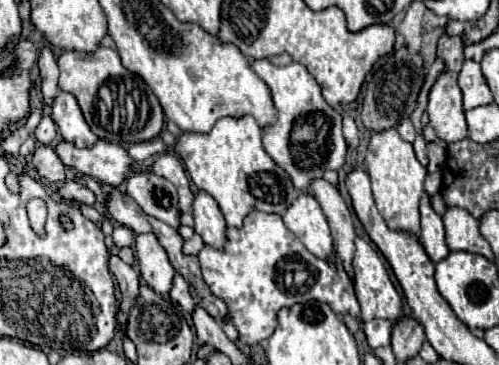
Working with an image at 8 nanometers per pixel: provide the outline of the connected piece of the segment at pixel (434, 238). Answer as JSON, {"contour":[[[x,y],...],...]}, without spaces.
{"contour":[[[424,193],[420,199],[420,213],[422,213],[422,231],[420,231],[420,241],[428,253],[428,257],[438,263],[440,259],[444,259],[450,249],[444,243],[444,225],[440,215],[432,209],[430,203],[430,195]]]}

